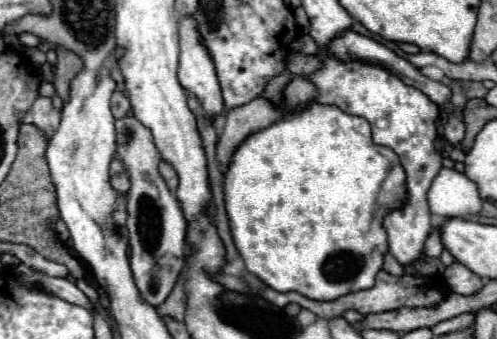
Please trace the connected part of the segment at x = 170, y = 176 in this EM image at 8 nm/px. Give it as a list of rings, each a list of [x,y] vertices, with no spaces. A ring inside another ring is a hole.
[[[161,162],[159,164],[159,172],[161,172],[161,176],[165,178],[165,182],[167,182],[167,186],[169,186],[169,190],[171,192],[175,192],[175,188],[177,188],[177,172],[173,170],[173,166],[171,164],[167,164],[167,162]]]

